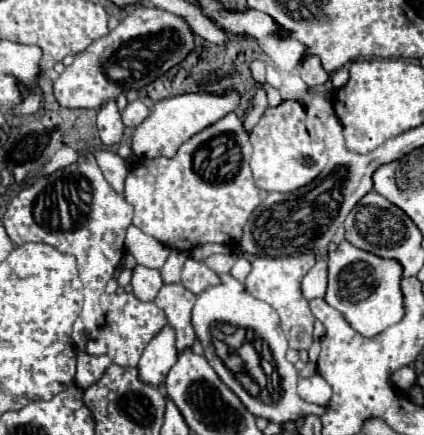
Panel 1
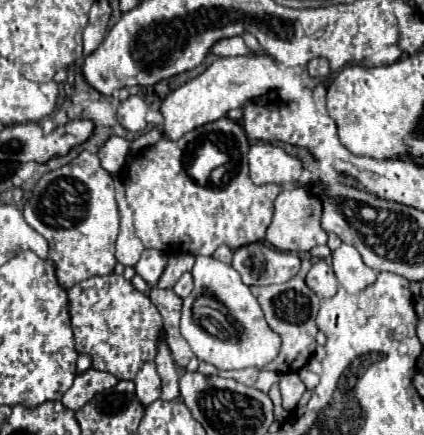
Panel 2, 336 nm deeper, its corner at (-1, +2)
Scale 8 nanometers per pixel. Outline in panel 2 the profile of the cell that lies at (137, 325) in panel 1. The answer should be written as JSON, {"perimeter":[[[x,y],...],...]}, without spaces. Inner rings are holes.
{"perimeter":[[[108,274],[108,276],[94,276],[84,282],[74,284],[74,288],[68,290],[70,298],[70,318],[72,318],[72,330],[76,342],[84,344],[84,352],[92,356],[92,368],[104,370],[114,374],[118,380],[134,380],[136,372],[144,362],[154,360],[158,354],[158,344],[162,340],[162,314],[150,298],[144,292],[138,292],[132,282],[128,282],[124,276],[118,274]]]}

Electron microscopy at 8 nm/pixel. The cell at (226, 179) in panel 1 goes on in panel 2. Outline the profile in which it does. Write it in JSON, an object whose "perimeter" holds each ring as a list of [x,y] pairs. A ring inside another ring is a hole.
{"perimeter":[[[222,118],[220,120],[222,126],[218,128],[220,132],[220,150],[226,152],[230,156],[230,162],[234,162],[234,166],[230,166],[228,162],[228,172],[220,178],[210,182],[210,186],[200,186],[186,170],[186,148],[180,142],[172,142],[172,140],[160,140],[154,146],[150,146],[148,150],[144,150],[140,162],[136,160],[136,164],[128,166],[128,174],[124,180],[124,188],[126,188],[126,200],[128,206],[134,212],[134,226],[136,226],[136,236],[142,240],[142,244],[146,248],[158,248],[166,254],[174,254],[174,252],[188,252],[188,254],[204,254],[204,256],[212,256],[216,252],[218,246],[226,244],[228,248],[236,250],[240,246],[252,244],[252,242],[260,242],[266,236],[266,228],[272,220],[272,210],[274,210],[274,200],[280,194],[280,186],[278,184],[264,184],[264,186],[256,186],[250,176],[248,176],[248,136],[244,132],[244,128],[230,118]]]}

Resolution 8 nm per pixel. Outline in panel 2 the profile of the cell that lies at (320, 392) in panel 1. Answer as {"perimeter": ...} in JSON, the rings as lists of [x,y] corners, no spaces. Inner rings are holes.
{"perimeter":[[[290,372],[290,374],[284,374],[282,376],[282,406],[290,412],[296,408],[298,400],[302,398],[302,394],[306,392],[306,386],[304,382],[298,378],[296,372]]]}

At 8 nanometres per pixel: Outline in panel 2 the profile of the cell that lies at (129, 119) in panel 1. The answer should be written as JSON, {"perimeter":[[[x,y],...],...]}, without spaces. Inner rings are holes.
{"perimeter":[[[130,96],[118,108],[118,120],[130,132],[142,132],[148,126],[146,114],[148,114],[148,104],[140,96]]]}

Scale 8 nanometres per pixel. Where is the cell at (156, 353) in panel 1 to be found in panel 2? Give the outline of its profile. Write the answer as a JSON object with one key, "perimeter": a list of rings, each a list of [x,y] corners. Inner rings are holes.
{"perimeter":[[[146,362],[138,370],[138,376],[134,378],[134,384],[136,384],[136,396],[140,398],[140,402],[144,406],[158,400],[160,398],[160,376],[156,372],[156,364]]]}

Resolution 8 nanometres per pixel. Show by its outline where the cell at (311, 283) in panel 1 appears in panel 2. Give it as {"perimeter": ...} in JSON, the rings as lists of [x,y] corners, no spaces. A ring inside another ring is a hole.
{"perimeter":[[[318,260],[310,272],[306,274],[306,284],[320,296],[320,298],[330,298],[338,290],[338,280],[334,276],[332,266],[326,260]]]}

